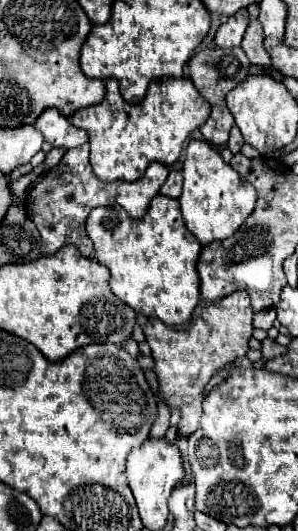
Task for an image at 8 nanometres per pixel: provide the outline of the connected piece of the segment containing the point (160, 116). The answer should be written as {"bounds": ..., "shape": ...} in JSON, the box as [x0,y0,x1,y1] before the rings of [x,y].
{"bounds":[73,77,211,183],"shape":[[[161,77],[149,83],[147,95],[141,103],[131,105],[119,93],[115,79],[107,81],[107,95],[101,103],[83,107],[73,113],[73,125],[89,133],[91,165],[97,177],[105,183],[137,181],[145,175],[151,161],[165,165],[175,163],[191,131],[209,119],[211,105],[197,91],[189,77]]]}

